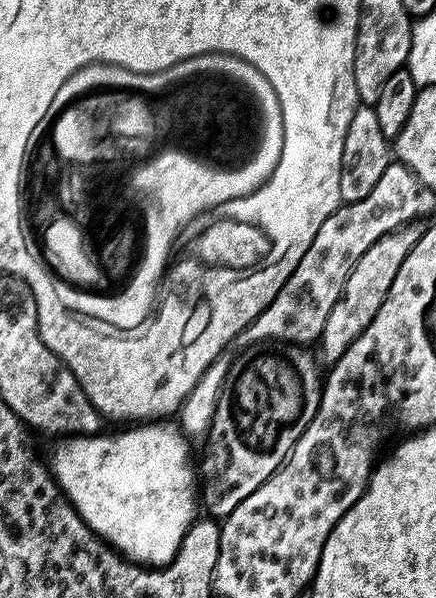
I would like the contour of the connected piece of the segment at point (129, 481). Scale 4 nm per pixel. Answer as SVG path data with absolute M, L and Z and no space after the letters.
M136 423L125 428L125 433L68 435L57 440L50 460L56 484L83 521L129 561L149 567L168 565L176 558L182 539L198 517L198 473L188 458L189 442L179 424L158 424L162 423Z

